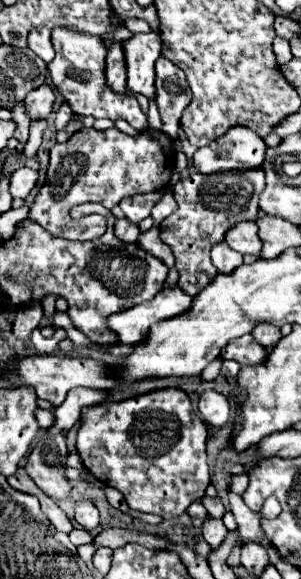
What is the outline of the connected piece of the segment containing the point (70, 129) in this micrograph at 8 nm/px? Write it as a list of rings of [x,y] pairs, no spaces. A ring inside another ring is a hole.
[[[74,115],[74,117],[70,119],[70,123],[68,123],[62,131],[58,131],[58,141],[66,141],[66,139],[72,137],[80,127],[82,127],[82,117],[76,117],[76,115]]]

